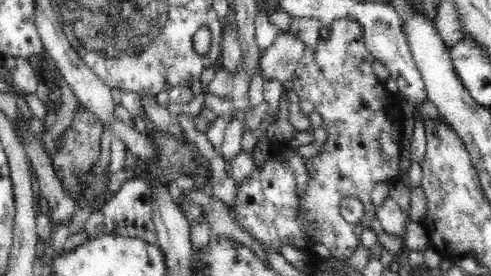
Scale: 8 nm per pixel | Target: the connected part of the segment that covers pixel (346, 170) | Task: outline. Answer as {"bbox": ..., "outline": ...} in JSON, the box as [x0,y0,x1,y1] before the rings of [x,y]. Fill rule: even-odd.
{"bbox":[289,17,403,260],"outline":[[[293,17],[289,25],[289,34],[300,40],[304,46],[300,62],[293,75],[293,90],[299,98],[308,98],[314,102],[316,110],[324,118],[328,128],[328,140],[324,152],[308,160],[305,190],[301,193],[298,205],[300,223],[308,243],[322,250],[330,257],[345,260],[354,254],[361,244],[361,234],[377,218],[377,211],[372,204],[372,190],[379,182],[400,183],[399,162],[402,150],[403,111],[397,93],[391,93],[376,77],[372,69],[375,58],[370,54],[363,37],[363,25],[358,17],[336,17],[325,25],[316,17]],[[354,196],[364,205],[364,217],[358,224],[349,224],[340,215],[340,200]]]}

